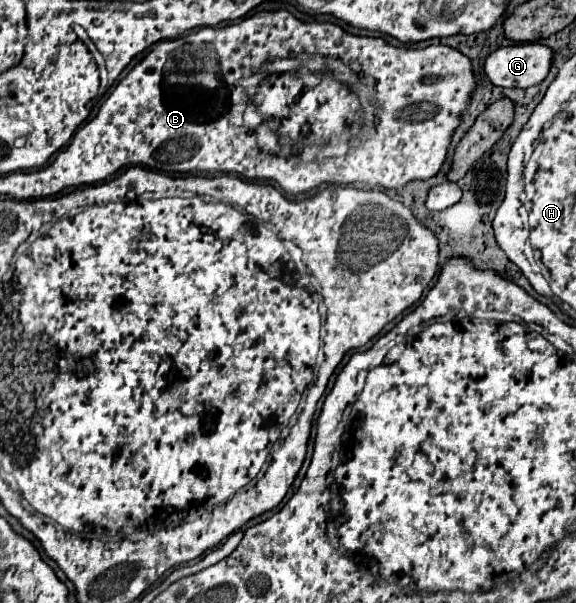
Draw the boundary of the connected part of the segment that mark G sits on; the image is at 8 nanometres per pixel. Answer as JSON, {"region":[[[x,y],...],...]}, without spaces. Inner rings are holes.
{"region":[[[540,42],[506,46],[486,58],[484,70],[496,86],[530,88],[548,76],[552,56],[552,50]]]}

